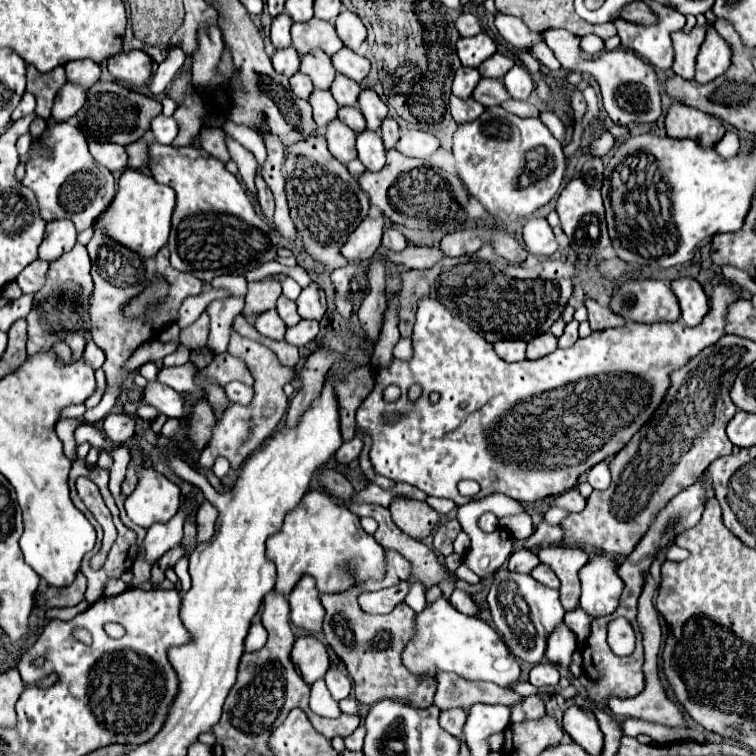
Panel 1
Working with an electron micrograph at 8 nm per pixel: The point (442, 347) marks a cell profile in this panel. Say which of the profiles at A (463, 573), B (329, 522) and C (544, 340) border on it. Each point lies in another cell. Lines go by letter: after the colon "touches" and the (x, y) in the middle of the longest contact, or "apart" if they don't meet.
A: apart
B: apart
C: touches (541, 357)

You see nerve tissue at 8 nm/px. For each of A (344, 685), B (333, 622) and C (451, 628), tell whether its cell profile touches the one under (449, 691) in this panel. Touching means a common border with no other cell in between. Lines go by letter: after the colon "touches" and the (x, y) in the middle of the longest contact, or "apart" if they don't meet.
A: apart
B: touches (435, 690)
C: touches (474, 680)

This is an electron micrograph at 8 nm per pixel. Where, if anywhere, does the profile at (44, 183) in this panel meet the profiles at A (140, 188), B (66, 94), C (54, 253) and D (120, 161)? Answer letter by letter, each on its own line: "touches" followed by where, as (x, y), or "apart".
A: touches (108, 205)
B: touches (59, 122)
C: touches (65, 219)
D: touches (97, 160)

